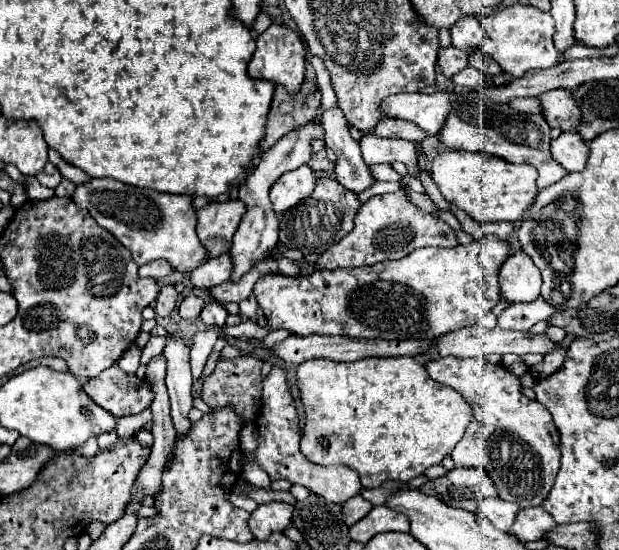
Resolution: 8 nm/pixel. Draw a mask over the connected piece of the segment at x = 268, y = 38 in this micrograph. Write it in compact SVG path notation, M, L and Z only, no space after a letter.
M271 25L265 33L257 37L257 49L247 71L249 71L249 77L253 79L267 79L267 81L285 85L289 93L297 93L305 77L305 49L303 49L301 37L293 29Z

